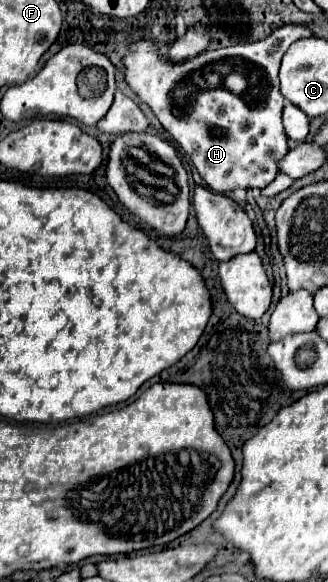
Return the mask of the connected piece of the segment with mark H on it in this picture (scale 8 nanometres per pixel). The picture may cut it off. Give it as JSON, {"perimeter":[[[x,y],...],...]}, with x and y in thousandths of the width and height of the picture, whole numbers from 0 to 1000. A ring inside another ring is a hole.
{"perimeter":[[[872,41],[793,72],[640,86],[604,93],[591,103],[561,110],[518,110],[488,103],[476,79],[451,69],[427,69],[402,76],[396,89],[378,96],[384,141],[427,165],[427,172],[470,189],[488,213],[585,271],[598,292],[652,330],[701,330],[720,323],[805,323],[841,306],[848,299],[841,278],[878,261],[872,247],[878,237],[860,216],[866,165],[854,162],[854,137],[848,137],[854,103],[884,82],[884,76],[939,62],[951,62],[945,48],[915,41]],[[713,124],[744,131],[750,137],[750,151],[720,162],[701,155],[701,148],[689,148],[689,134],[707,131]]]}

